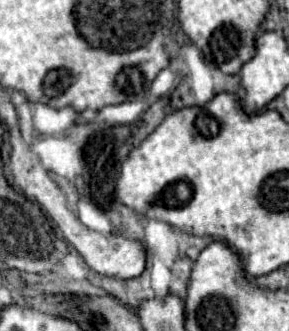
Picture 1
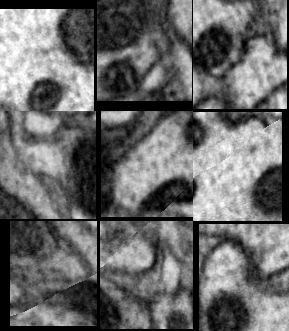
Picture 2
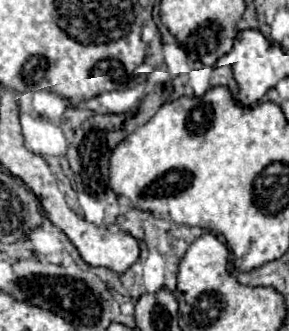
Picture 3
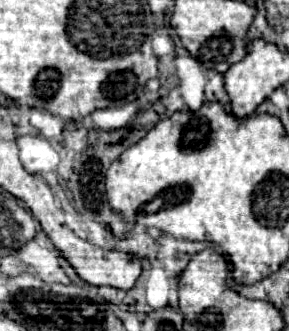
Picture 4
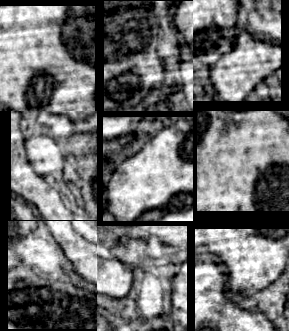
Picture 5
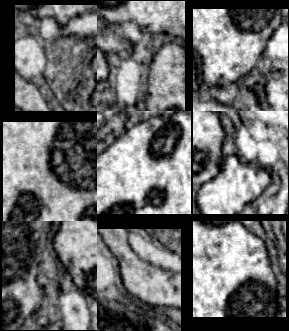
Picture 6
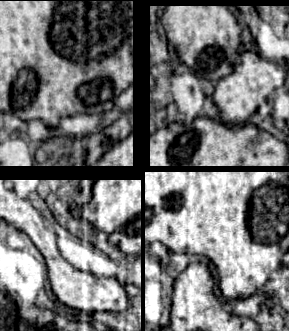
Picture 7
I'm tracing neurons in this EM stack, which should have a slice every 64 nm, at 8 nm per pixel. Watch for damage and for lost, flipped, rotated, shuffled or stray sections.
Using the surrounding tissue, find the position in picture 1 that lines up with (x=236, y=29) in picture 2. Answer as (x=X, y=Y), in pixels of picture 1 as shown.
(x=246, y=26)

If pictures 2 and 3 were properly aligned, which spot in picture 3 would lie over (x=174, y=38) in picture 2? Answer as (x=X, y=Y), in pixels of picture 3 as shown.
(x=167, y=34)

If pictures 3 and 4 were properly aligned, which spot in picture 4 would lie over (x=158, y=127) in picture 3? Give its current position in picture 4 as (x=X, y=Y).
(x=158, y=141)

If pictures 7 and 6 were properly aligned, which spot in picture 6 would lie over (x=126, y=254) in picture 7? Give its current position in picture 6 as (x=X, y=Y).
(x=103, y=27)

